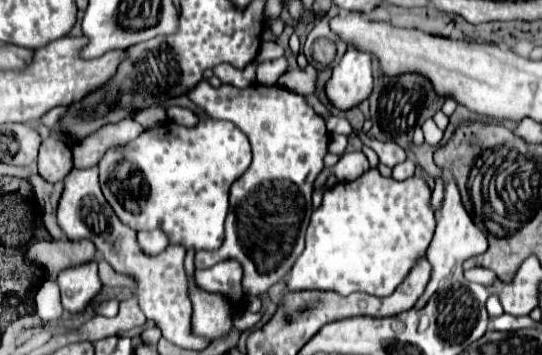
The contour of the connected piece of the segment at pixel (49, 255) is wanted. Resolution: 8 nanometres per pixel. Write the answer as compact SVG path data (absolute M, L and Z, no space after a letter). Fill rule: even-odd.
M63 238L61 242L57 240L37 242L37 244L31 244L27 250L27 258L43 266L49 278L57 278L59 272L67 268L87 264L95 260L95 256L97 256L97 248L93 246L93 242L89 240L69 242L67 238Z

